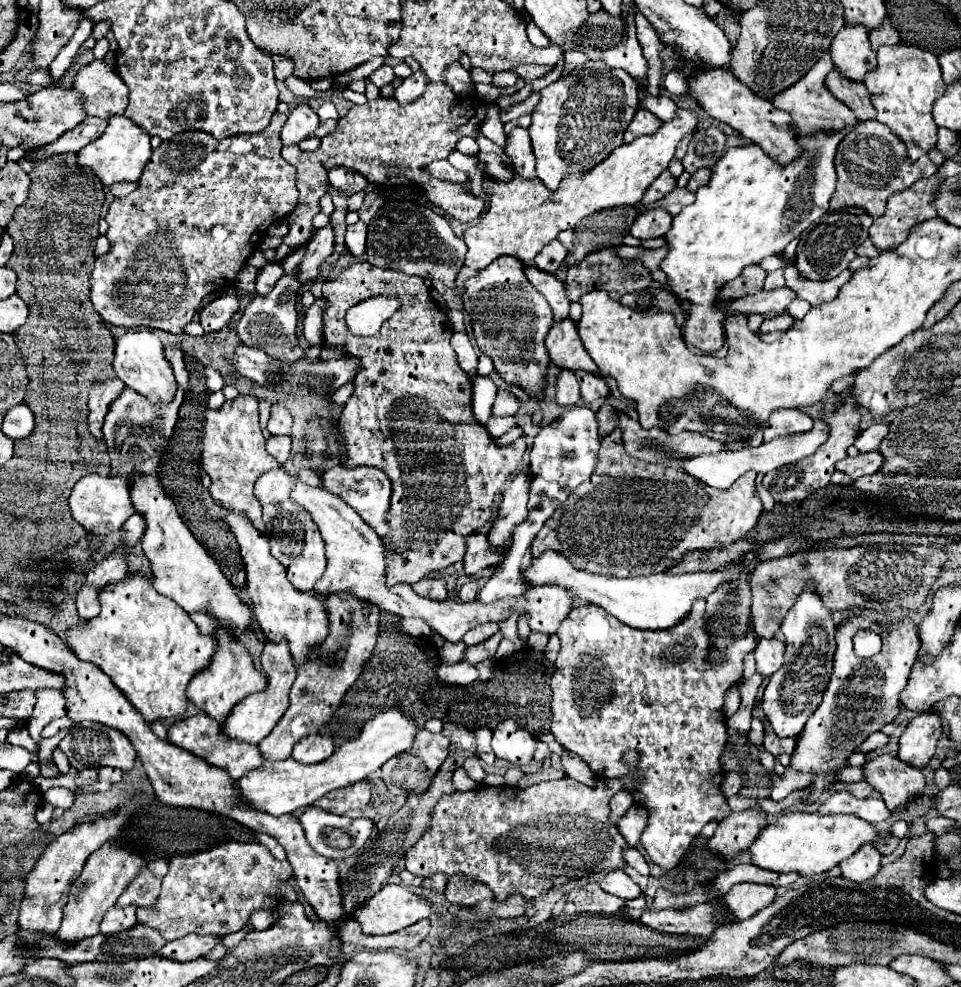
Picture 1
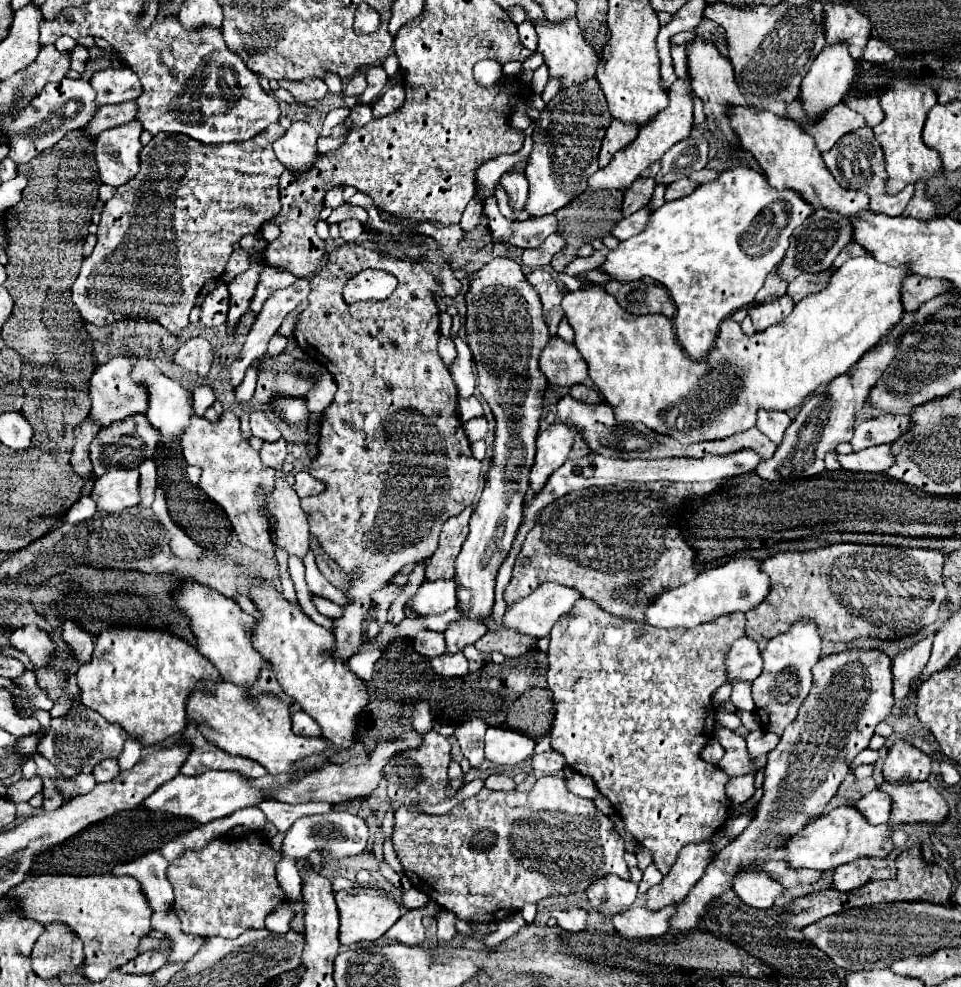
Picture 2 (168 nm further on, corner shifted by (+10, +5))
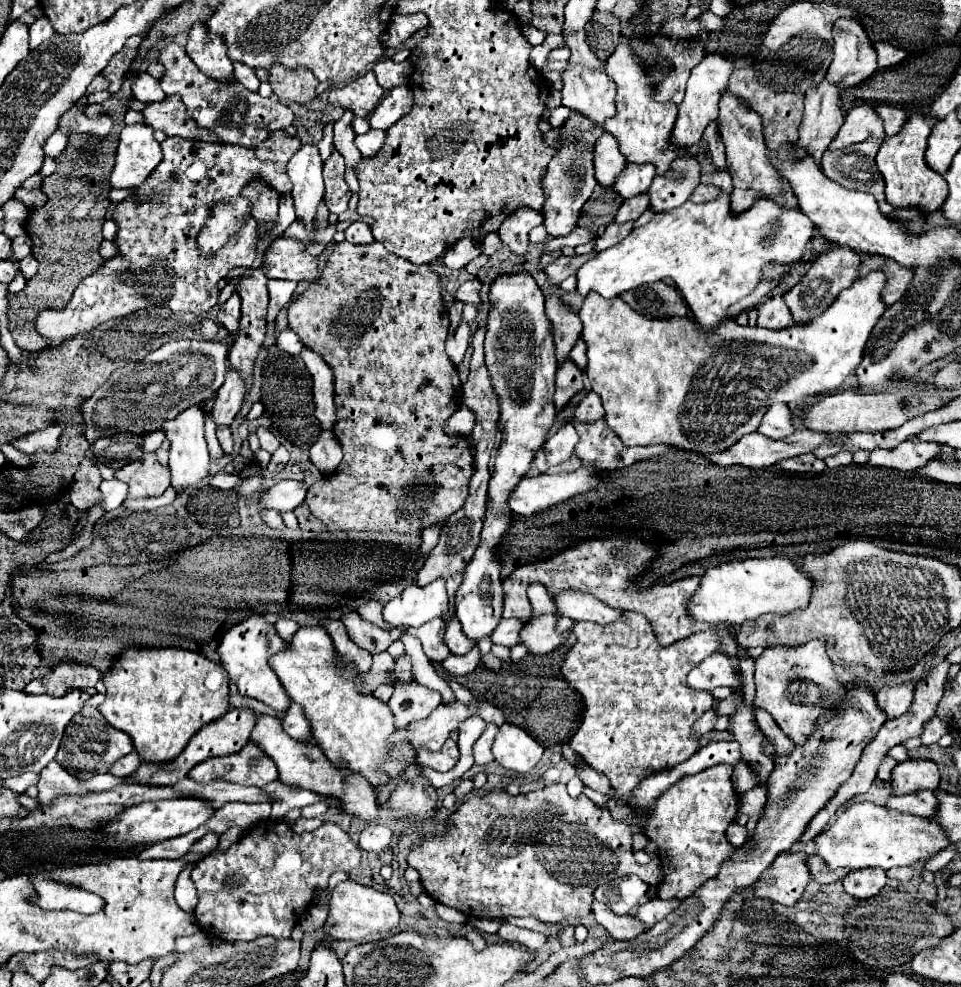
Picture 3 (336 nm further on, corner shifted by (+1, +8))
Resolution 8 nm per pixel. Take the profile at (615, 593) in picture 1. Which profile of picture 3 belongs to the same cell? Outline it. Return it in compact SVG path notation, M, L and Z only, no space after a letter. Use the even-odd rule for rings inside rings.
M785 557L729 561L705 571L695 595L687 601L687 615L691 615L693 621L709 625L741 625L743 621L757 619L763 613L789 613L807 607L811 587L813 583L793 565L791 559Z

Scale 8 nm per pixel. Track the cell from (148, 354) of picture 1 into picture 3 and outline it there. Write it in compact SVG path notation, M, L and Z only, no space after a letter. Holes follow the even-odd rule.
M189 405L175 419L163 423L167 439L171 441L169 449L169 469L171 469L171 485L175 491L183 491L189 485L197 485L209 475L209 451L203 439L203 409L201 405Z

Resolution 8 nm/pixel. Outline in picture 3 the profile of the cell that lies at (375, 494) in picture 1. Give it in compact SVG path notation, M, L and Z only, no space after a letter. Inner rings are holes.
M289 479L289 481L279 481L267 493L263 493L261 503L267 509L287 513L287 511L295 511L295 507L299 507L305 501L305 495L307 495L307 485Z

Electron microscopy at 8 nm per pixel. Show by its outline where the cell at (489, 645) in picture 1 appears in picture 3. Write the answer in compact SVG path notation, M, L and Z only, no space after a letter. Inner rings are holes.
M541 615L527 621L519 631L519 643L523 643L531 655L545 655L553 651L565 641L563 635L555 633L555 623L555 615Z

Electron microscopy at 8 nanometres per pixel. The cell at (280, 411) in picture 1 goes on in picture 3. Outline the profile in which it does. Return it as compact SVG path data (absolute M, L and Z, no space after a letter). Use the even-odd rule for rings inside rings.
M259 427L259 429L257 429L257 437L259 437L259 441L261 441L261 449L265 449L265 451L269 451L269 453L273 453L273 451L279 447L277 437L275 437L267 427Z

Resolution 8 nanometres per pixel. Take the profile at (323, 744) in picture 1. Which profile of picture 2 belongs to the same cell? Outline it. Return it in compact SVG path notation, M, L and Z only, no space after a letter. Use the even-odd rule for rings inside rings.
M302 710L292 714L292 730L298 736L320 736L320 726Z

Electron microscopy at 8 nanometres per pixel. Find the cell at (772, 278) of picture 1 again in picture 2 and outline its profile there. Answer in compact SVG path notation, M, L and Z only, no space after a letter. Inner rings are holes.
M777 272L770 273L764 282L763 287L755 296L756 303L762 303L768 296L780 297L786 293L787 284Z

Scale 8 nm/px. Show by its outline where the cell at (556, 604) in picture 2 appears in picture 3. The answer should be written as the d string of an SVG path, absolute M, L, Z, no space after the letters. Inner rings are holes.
M559 591L553 601L557 605L557 619L569 617L573 621L593 621L607 625L621 615L621 611L607 607L603 601L595 599L595 595L587 595L583 591Z

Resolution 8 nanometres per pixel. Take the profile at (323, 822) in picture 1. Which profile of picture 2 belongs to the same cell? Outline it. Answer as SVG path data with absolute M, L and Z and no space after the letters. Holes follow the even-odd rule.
M332 810L328 814L322 816L304 816L300 820L294 822L294 826L286 832L284 844L282 844L282 858L276 866L276 878L286 894L288 900L296 900L300 896L300 876L298 876L298 868L296 862L300 858L306 858L306 854L314 852L314 850L322 850L332 854L334 858L344 858L344 856L352 856L352 854L360 854L364 852L366 844L368 844L368 836L370 830L366 826L366 822L360 816L354 816L346 810Z

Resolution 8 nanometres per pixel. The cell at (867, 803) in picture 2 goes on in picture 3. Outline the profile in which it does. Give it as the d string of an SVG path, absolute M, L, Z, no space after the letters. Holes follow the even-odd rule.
M915 791L911 795L891 795L887 799L887 809L907 811L919 817L931 817L937 807L937 799L933 791Z

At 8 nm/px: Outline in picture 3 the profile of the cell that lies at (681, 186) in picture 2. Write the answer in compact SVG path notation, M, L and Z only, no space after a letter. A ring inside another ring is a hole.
M697 185L697 189L693 191L691 195L691 201L695 203L703 203L703 201L709 201L709 199L715 199L719 195L719 189L715 185Z

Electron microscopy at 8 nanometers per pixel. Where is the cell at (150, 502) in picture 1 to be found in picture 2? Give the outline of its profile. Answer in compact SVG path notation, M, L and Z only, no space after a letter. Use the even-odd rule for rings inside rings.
M192 580L184 582L174 600L178 608L184 610L184 614L190 618L192 632L198 640L198 652L216 666L216 670L222 674L222 680L252 688L258 682L262 668L262 658L258 658L258 652L252 648L252 632L256 628L256 620L246 614L234 600Z

